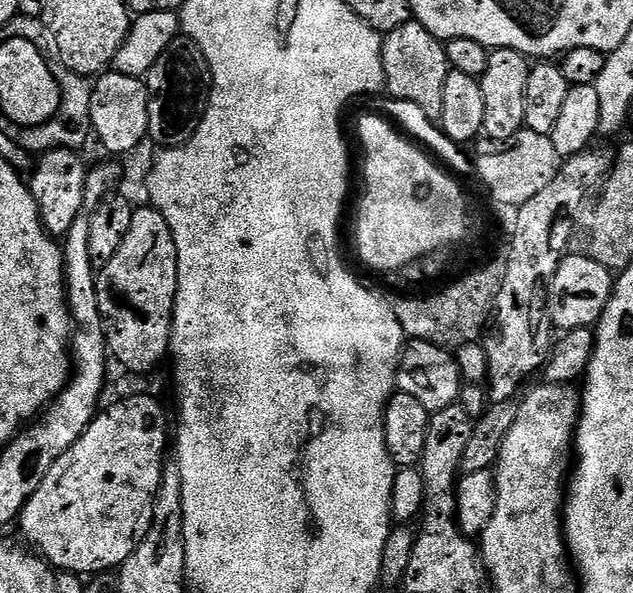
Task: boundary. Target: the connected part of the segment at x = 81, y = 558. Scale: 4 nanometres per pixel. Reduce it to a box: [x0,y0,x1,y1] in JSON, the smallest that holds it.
[18,394,170,576]

